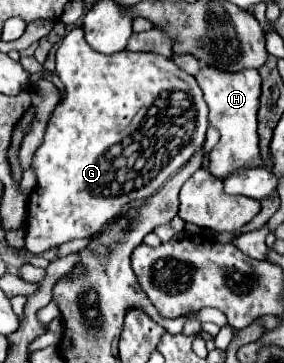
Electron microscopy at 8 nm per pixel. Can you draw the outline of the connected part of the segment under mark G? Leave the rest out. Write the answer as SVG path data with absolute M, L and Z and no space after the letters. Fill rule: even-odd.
M75 27L57 49L57 75L67 89L67 99L57 105L45 141L35 151L37 187L27 201L27 251L33 255L71 239L95 237L125 205L153 195L179 171L203 145L207 133L207 105L197 81L163 55L133 51L101 55L87 45L83 29Z

